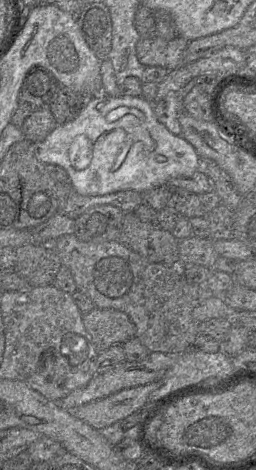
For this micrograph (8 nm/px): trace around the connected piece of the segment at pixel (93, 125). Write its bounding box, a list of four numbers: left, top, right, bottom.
[36,93,202,195]

